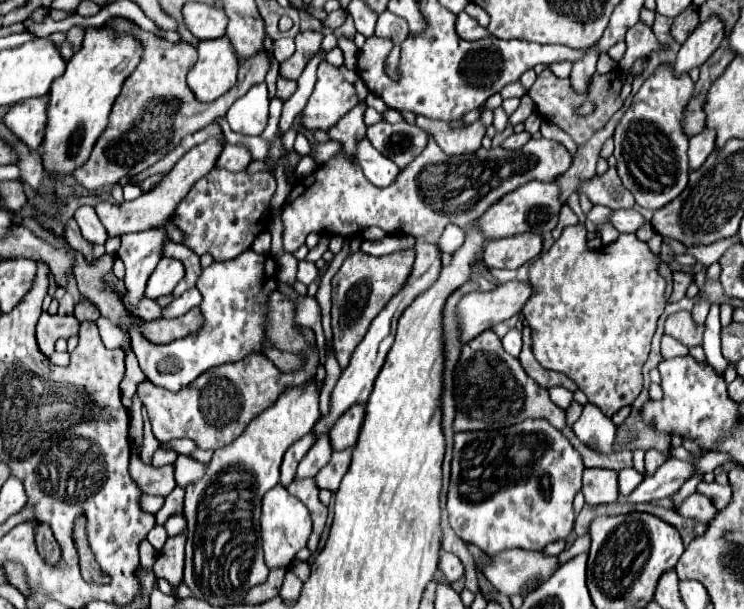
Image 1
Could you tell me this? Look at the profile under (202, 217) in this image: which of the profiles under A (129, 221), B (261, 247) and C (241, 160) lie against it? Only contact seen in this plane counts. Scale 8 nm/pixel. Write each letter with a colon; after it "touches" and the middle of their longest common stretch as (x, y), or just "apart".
A: touches (188, 192)
B: touches (255, 237)
C: touches (230, 170)

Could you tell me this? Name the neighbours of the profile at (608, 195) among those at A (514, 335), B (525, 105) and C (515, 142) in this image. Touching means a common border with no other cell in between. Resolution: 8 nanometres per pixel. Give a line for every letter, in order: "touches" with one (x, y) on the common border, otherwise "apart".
A: apart
B: apart
C: apart

